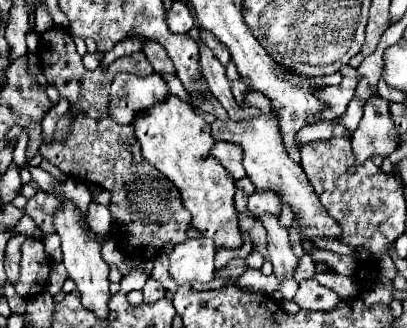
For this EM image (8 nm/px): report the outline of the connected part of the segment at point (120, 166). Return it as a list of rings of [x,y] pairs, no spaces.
[[[54,26],[40,34],[40,64],[46,80],[58,90],[60,98],[66,98],[70,108],[76,110],[76,122],[72,122],[72,134],[64,138],[64,142],[42,144],[40,152],[52,164],[56,164],[68,176],[88,180],[104,190],[108,190],[114,198],[110,208],[116,238],[124,252],[134,256],[136,260],[152,260],[156,254],[164,250],[166,242],[182,242],[186,240],[186,232],[192,224],[192,216],[184,210],[180,202],[180,192],[160,170],[152,164],[144,162],[140,154],[140,142],[136,142],[136,134],[132,126],[116,124],[108,114],[110,102],[110,84],[116,72],[132,70],[138,76],[152,74],[152,66],[148,64],[144,54],[130,54],[118,58],[108,70],[86,70],[82,66],[82,56],[76,52],[72,36],[66,28]]]

